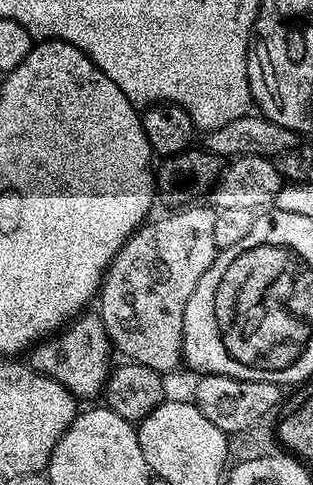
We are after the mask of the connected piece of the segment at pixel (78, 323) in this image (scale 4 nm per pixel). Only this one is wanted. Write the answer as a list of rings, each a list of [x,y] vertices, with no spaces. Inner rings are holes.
[[[82,313],[71,320],[58,334],[35,344],[27,354],[26,361],[33,371],[57,380],[78,399],[99,396],[105,388],[112,370],[114,348],[106,333],[105,323],[99,314]]]

